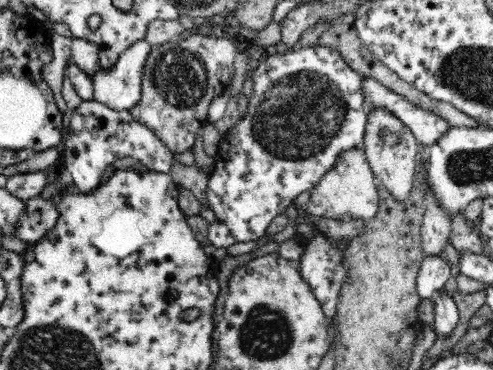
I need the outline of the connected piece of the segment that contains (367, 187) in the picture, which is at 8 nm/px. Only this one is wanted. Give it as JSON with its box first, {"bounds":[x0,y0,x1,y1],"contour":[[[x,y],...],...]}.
{"bounds":[300,147,379,220],"contour":[[[352,147],[342,151],[342,155],[336,159],[336,165],[328,173],[324,173],[320,183],[311,191],[310,201],[300,212],[310,213],[310,217],[368,220],[377,215],[379,202],[375,175],[367,162],[367,157],[358,151],[357,147]]]}

